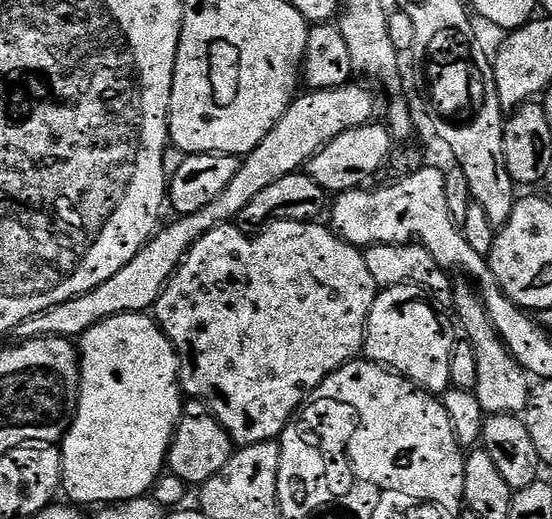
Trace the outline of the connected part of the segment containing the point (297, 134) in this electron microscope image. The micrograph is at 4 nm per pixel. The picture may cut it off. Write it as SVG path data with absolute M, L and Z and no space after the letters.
M347 84L331 90L310 90L302 92L291 102L290 107L280 116L278 123L256 144L250 154L241 159L232 184L208 204L208 208L200 208L200 212L192 212L175 217L171 226L163 225L154 237L146 243L146 247L137 254L116 276L104 280L88 293L76 296L72 300L64 300L28 320L18 327L16 334L19 339L28 338L69 338L81 339L96 324L121 314L141 314L149 311L162 294L162 289L170 281L178 265L193 248L194 242L200 240L212 228L233 223L238 214L264 188L276 184L276 180L284 180L284 176L299 173L307 162L316 156L336 136L348 132L352 128L369 126L375 121L374 113L378 110L378 102L374 94L366 86Z

